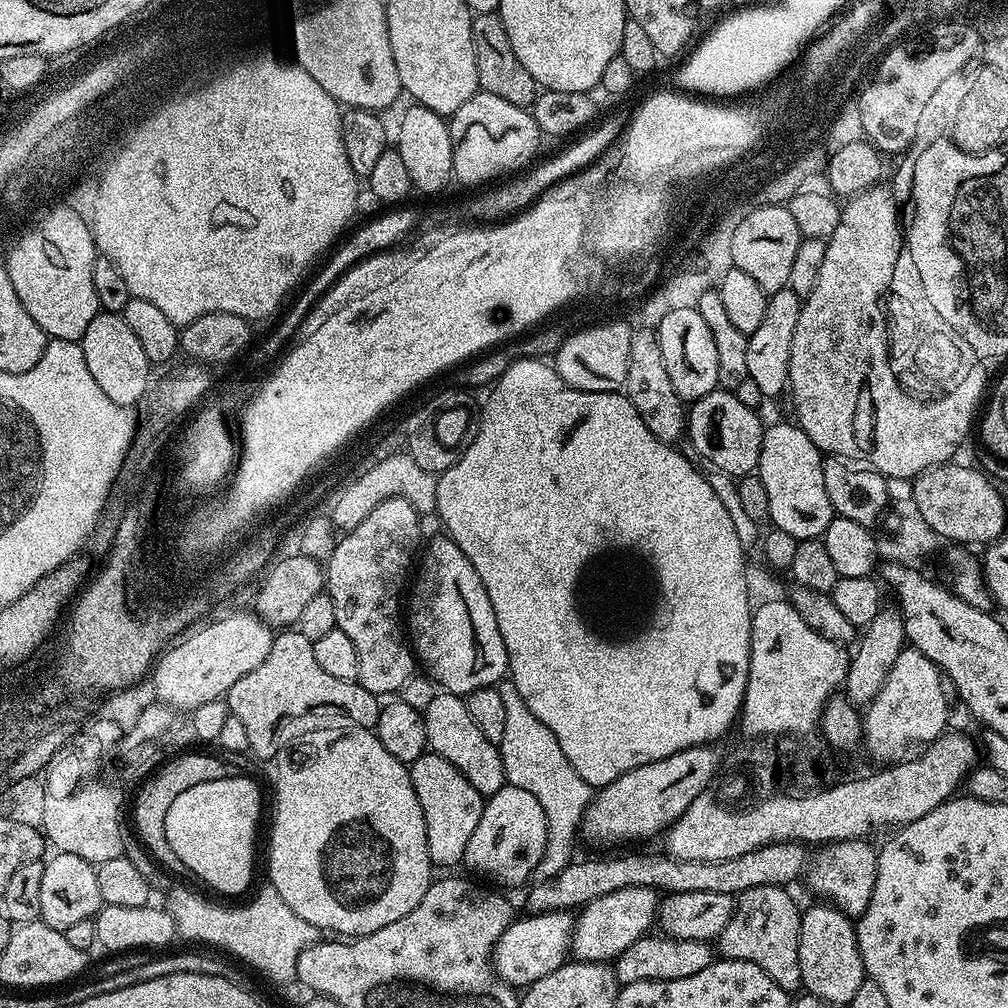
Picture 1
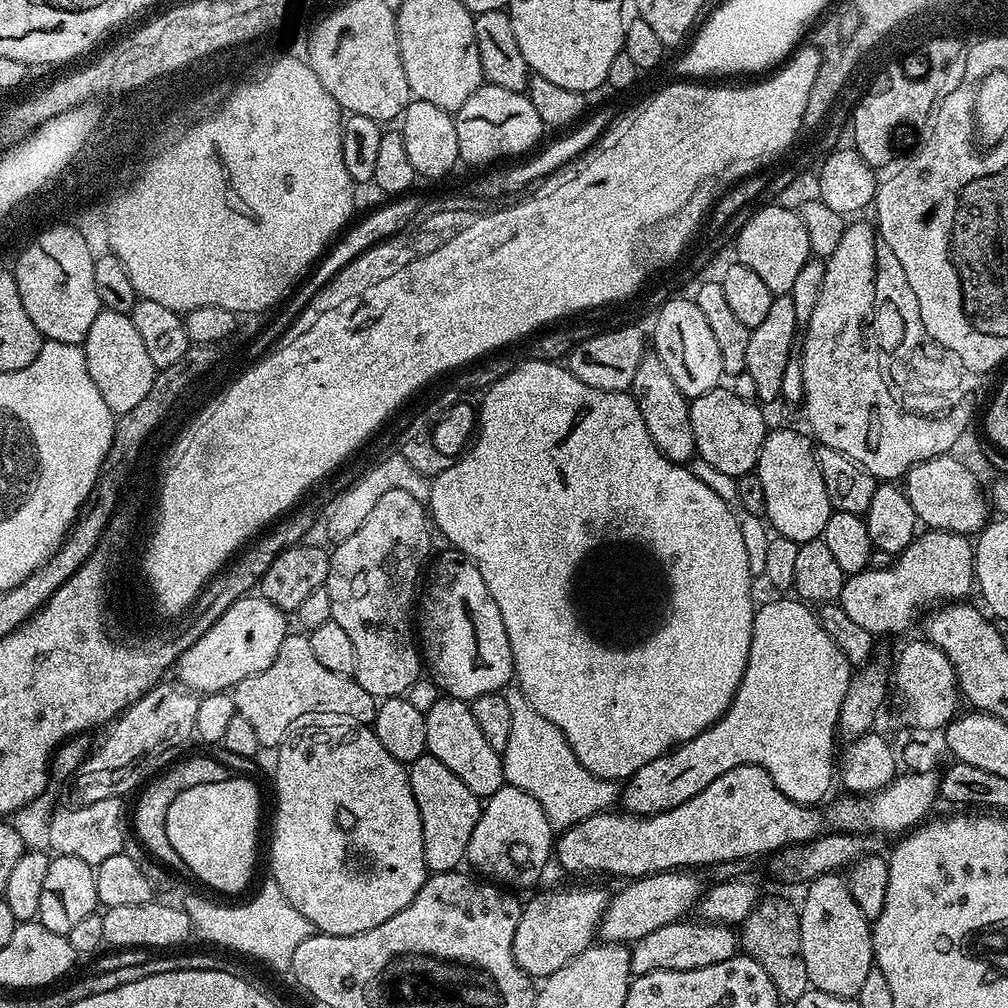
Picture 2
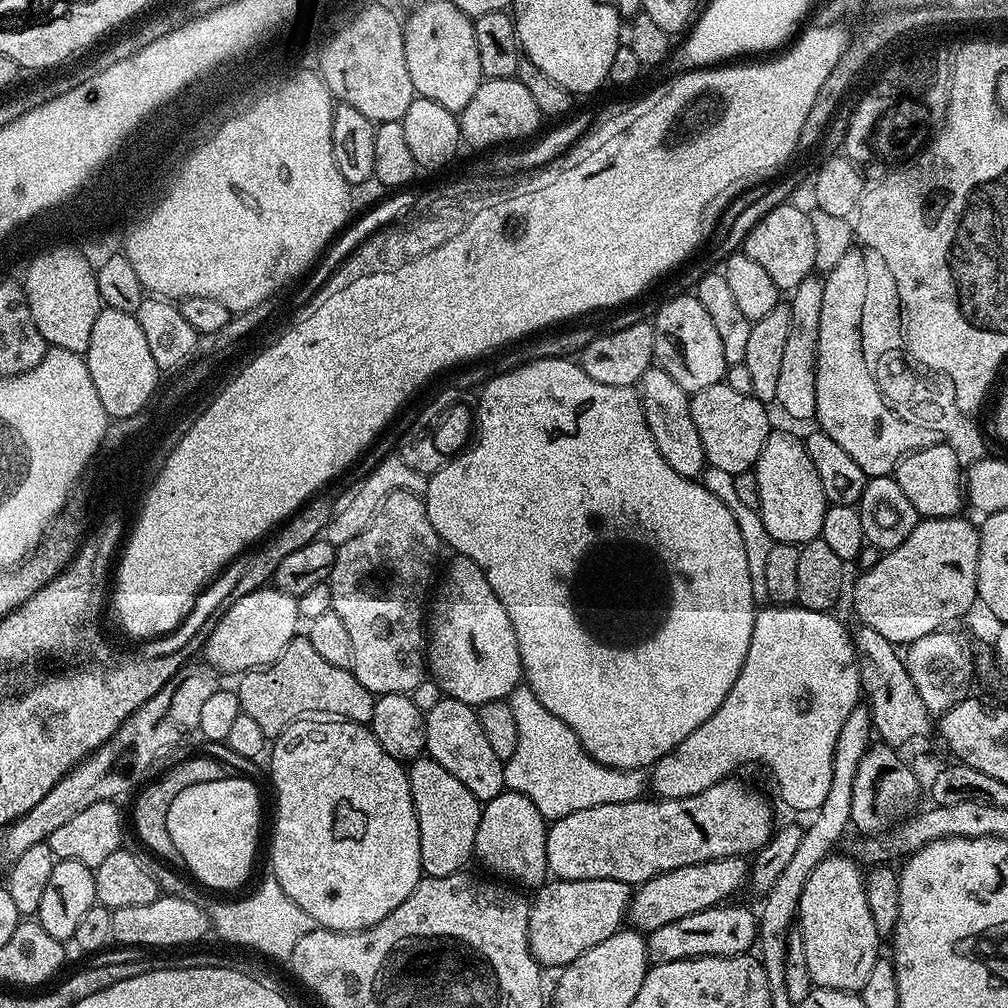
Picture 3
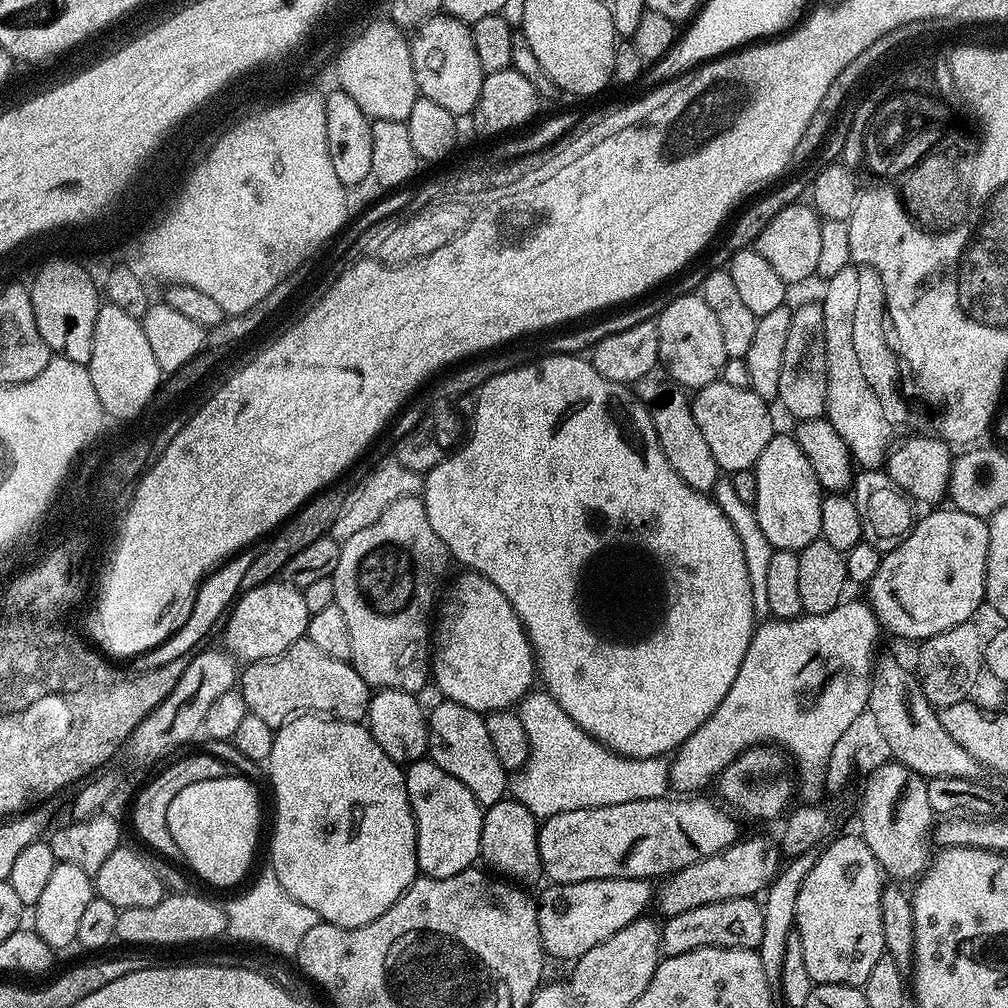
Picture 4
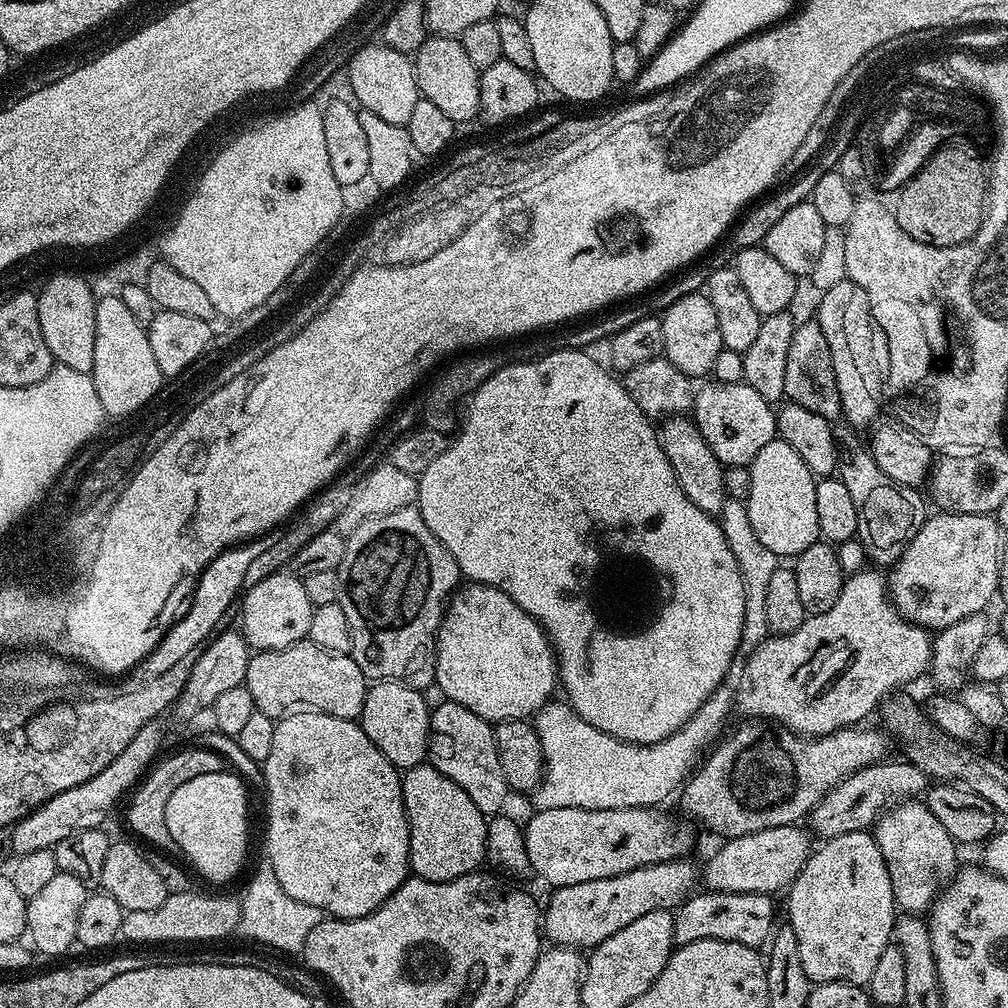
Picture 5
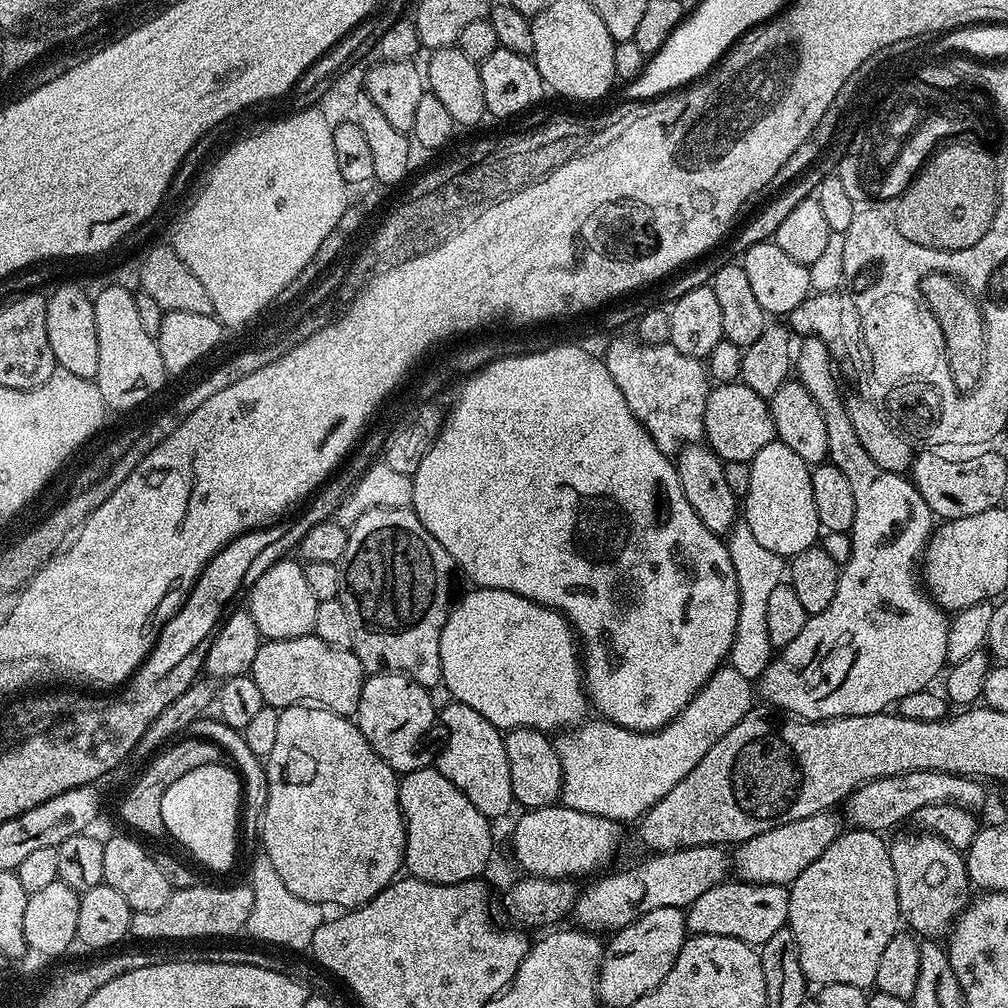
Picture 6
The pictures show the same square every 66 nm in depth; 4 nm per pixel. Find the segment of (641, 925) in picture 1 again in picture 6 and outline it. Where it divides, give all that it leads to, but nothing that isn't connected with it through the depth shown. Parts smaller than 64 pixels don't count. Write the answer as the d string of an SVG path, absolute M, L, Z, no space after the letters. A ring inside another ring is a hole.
M831 811L819 812L810 818L798 818L798 822L790 822L778 826L774 830L766 830L735 849L735 879L745 884L783 884L791 886L818 858L822 858L825 850L831 846L842 831L842 825L832 817Z

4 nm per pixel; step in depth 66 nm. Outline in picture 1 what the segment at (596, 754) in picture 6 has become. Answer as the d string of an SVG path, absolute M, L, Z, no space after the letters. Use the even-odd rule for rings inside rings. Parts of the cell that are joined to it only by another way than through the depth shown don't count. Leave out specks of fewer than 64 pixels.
M505 678L498 685L502 694L502 702L506 710L506 726L502 733L502 742L498 745L504 778L508 784L513 784L527 793L534 794L538 798L539 805L545 810L548 823L548 841L545 844L545 852L536 866L534 873L536 880L545 880L558 870L562 870L567 864L573 863L572 839L581 829L584 820L584 811L588 803L592 801L594 790L566 762L566 754L562 754L562 746L558 746L558 738L530 714L530 706L522 702L522 694L514 686L510 678Z

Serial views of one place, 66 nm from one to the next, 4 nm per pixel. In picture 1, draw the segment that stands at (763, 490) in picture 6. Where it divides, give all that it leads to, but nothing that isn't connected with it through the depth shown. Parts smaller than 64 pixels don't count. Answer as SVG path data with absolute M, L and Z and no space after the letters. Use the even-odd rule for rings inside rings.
M769 423L765 427L758 474L770 498L768 520L786 530L797 542L823 537L826 526L834 519L830 494L826 494L826 478L822 478L823 469L824 456L820 448L810 442L799 424Z

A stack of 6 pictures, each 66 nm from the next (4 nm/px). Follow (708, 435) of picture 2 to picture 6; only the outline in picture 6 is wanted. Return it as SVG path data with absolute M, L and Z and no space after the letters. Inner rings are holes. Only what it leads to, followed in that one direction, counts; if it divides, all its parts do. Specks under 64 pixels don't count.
M739 382L716 384L706 398L704 440L723 461L742 462L747 460L751 462L758 454L758 450L762 450L762 446L776 440L776 431L768 409L768 400L754 394L754 390L750 390Z

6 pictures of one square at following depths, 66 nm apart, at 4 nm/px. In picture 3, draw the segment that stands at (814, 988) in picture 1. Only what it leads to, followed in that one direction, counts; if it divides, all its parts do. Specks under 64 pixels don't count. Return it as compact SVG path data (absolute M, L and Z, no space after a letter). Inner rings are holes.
M833 854L814 866L802 890L798 931L806 946L806 970L810 970L813 985L860 993L874 962L881 959L882 937L876 928L874 914L870 914L865 873L851 856Z

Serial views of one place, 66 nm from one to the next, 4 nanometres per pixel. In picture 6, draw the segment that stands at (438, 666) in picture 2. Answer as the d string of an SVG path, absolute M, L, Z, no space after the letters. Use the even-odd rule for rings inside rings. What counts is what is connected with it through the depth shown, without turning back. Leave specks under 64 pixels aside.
M479 586L471 590L451 605L446 626L442 626L442 682L450 688L453 701L478 710L486 722L501 730L536 728L545 734L556 734L565 726L579 725L589 715L590 701L582 683L578 640L566 617L510 590Z

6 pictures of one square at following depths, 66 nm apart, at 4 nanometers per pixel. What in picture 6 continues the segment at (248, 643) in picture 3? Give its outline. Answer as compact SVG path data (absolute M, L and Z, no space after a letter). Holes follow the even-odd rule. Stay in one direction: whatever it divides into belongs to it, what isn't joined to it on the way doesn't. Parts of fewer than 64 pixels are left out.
M279 560L274 566L270 566L270 570L259 573L251 581L252 593L248 596L246 611L254 618L254 626L258 626L264 640L298 638L312 632L314 610L318 601L310 591L310 585L306 583L304 564L293 560Z

